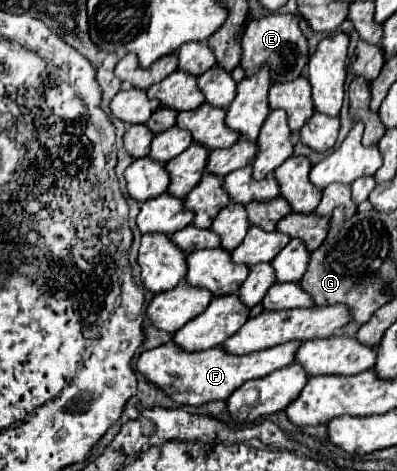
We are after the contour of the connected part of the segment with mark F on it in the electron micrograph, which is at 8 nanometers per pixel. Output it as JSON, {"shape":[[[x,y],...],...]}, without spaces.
{"shape":[[[168,342],[158,348],[142,352],[136,360],[136,370],[150,384],[154,384],[166,396],[170,396],[176,404],[202,406],[206,402],[226,400],[246,380],[262,378],[288,366],[290,360],[294,360],[294,348],[298,348],[298,344],[282,344],[282,348],[268,348],[246,356],[230,356],[222,350],[222,346],[202,352],[184,352],[176,344]]]}

